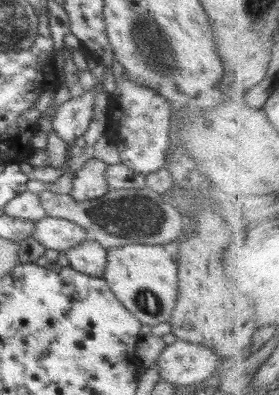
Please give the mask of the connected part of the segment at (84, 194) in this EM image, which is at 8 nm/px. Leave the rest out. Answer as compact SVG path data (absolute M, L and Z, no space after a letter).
M96 158L87 160L81 169L74 172L73 189L69 195L78 202L105 195L110 190L105 178L106 165Z

